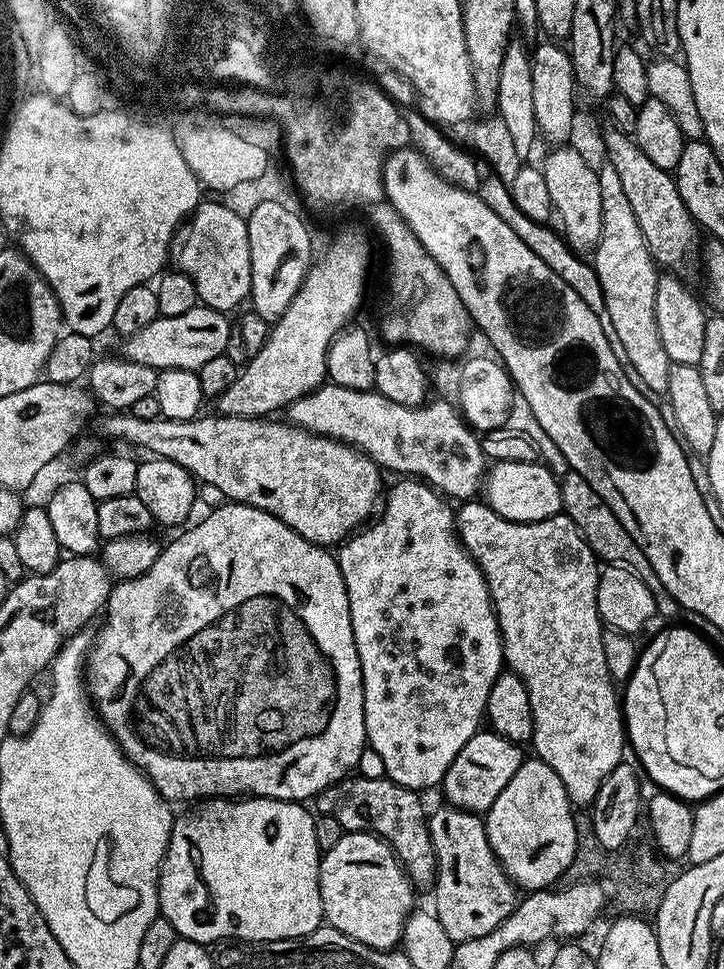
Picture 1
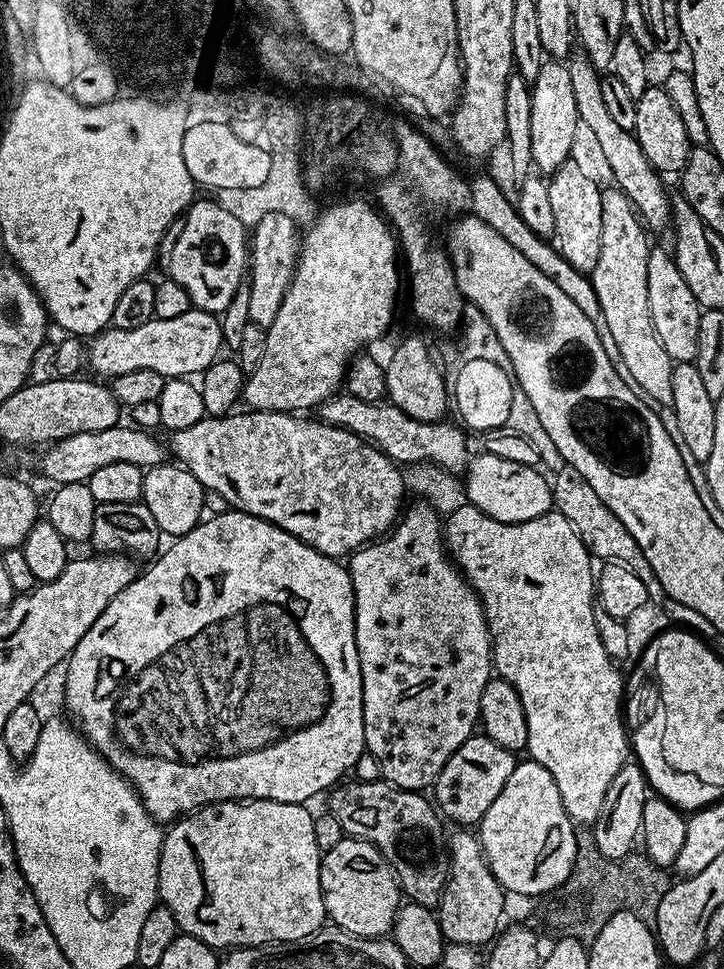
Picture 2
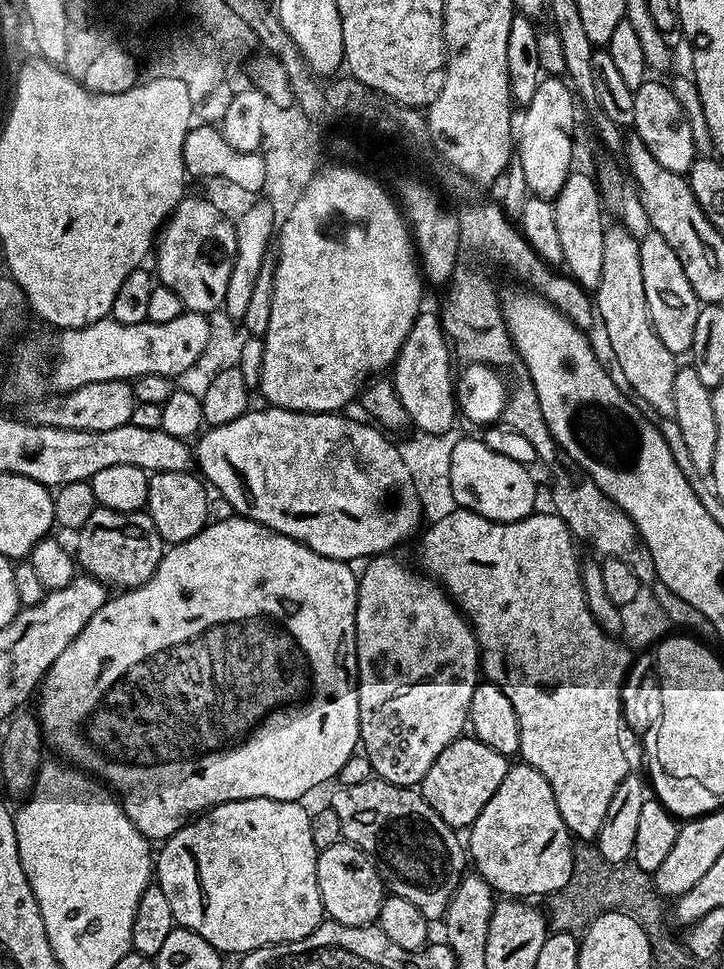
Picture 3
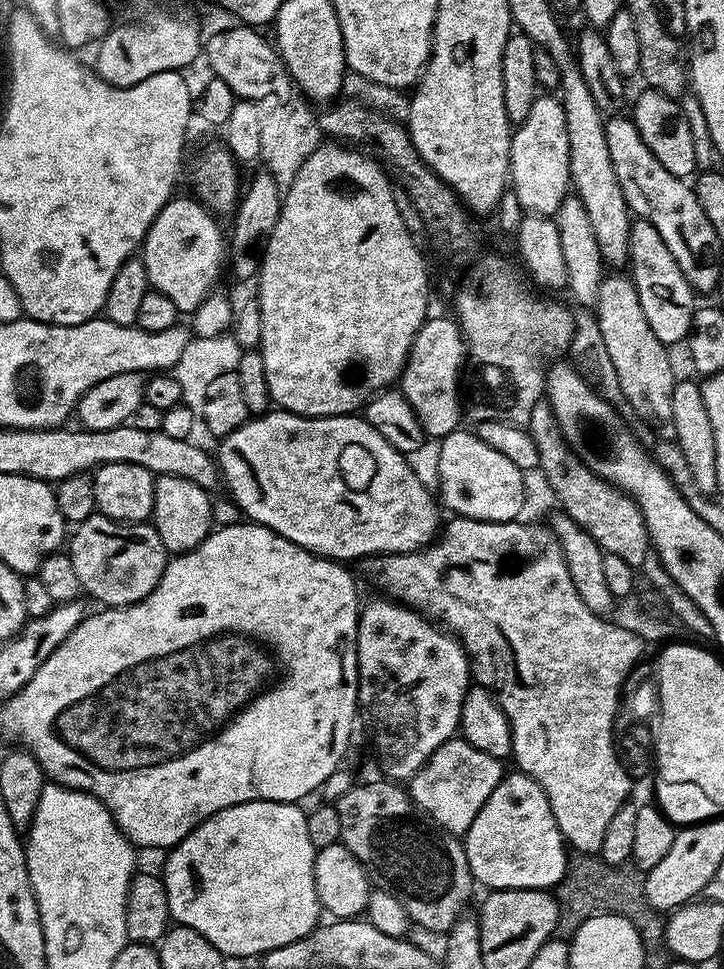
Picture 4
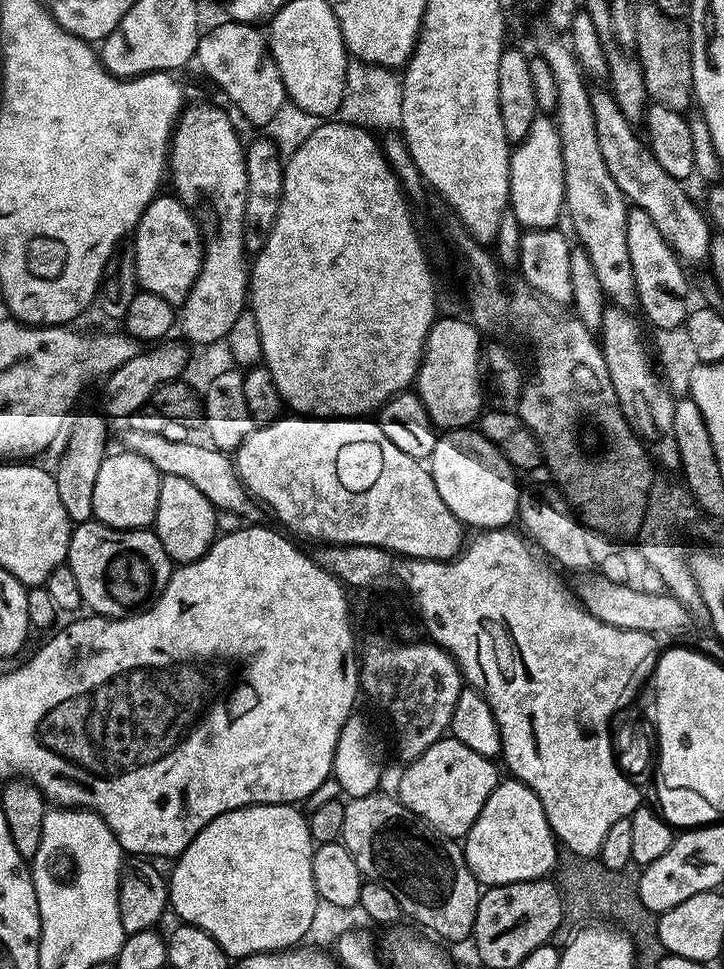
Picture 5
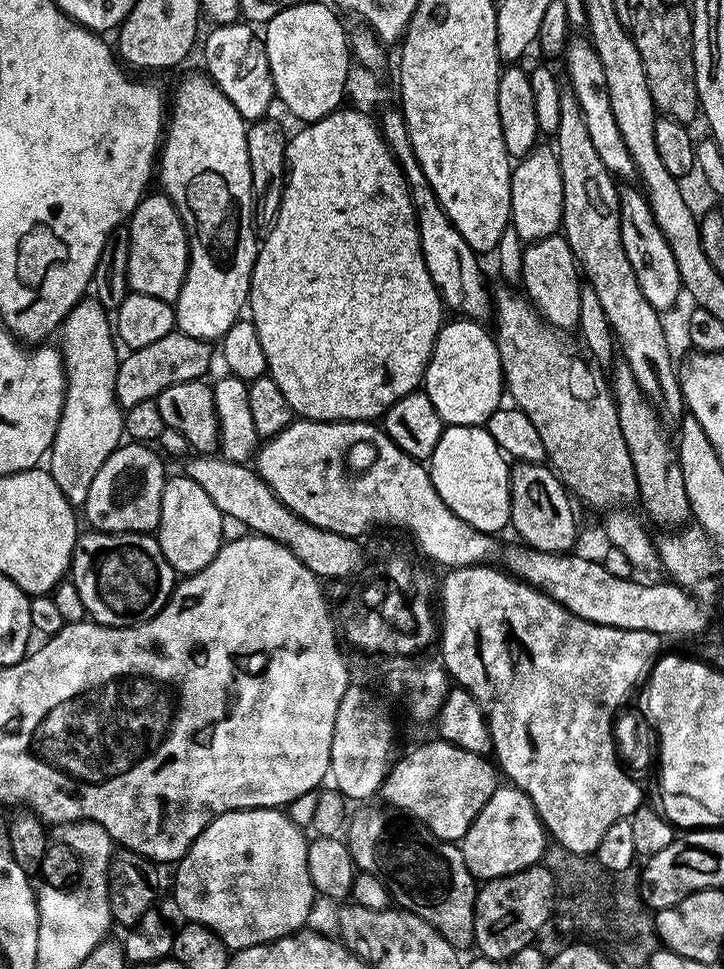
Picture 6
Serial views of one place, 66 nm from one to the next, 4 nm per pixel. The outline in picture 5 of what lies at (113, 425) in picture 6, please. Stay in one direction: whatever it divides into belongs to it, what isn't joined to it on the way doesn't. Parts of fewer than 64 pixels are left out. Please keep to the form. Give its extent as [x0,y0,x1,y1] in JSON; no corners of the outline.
[54,410,109,525]

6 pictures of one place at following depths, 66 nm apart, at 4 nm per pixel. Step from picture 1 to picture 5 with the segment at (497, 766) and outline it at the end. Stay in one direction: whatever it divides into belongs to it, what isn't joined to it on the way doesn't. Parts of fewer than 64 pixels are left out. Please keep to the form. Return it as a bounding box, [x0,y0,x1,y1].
[394,738,498,838]

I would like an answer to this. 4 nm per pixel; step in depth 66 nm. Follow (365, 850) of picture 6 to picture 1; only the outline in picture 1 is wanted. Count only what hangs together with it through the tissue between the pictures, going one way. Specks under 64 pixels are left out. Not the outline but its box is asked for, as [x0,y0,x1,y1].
[318,774,436,886]

